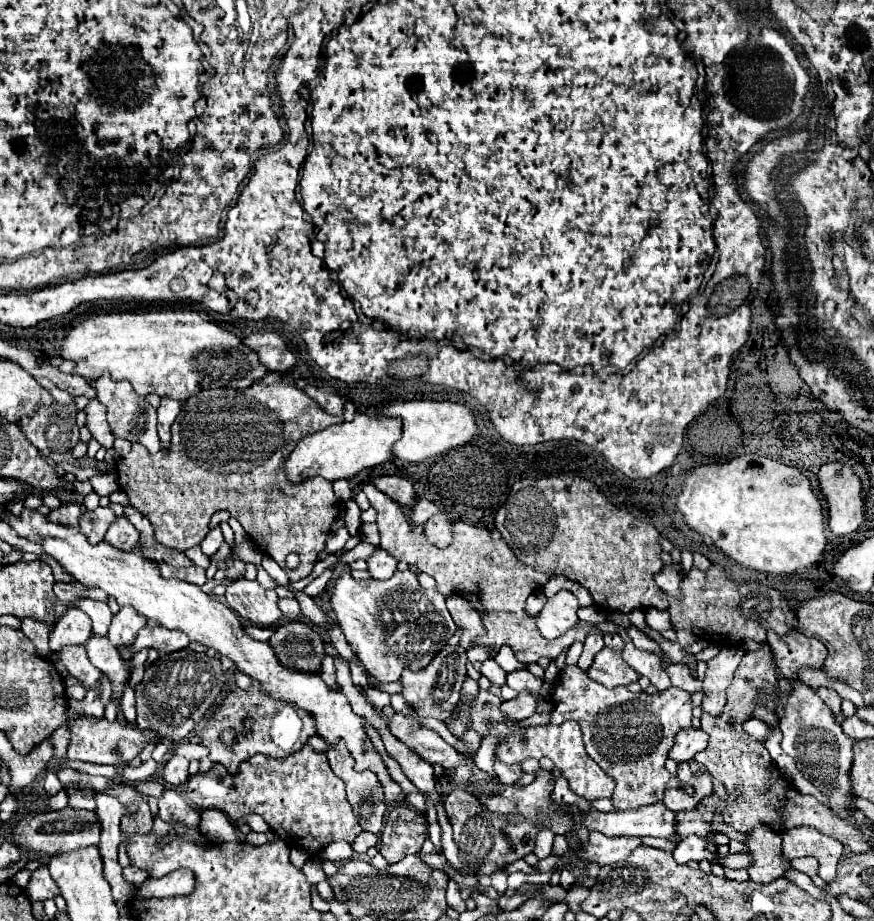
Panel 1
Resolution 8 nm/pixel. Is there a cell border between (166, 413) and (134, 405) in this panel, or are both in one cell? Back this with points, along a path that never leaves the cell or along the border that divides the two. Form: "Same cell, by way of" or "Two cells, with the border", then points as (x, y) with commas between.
Two cells, with the border (156, 409), (157, 430), (160, 438), (160, 447)

